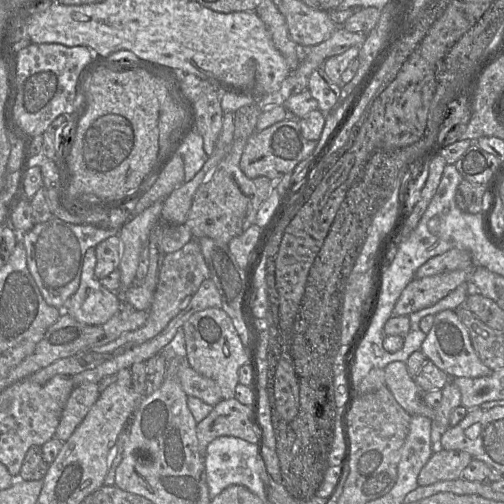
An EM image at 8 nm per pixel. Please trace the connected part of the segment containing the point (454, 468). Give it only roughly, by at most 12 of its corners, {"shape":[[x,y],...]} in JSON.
{"shape":[[435,451],[421,469],[418,485],[458,479],[472,456]]}

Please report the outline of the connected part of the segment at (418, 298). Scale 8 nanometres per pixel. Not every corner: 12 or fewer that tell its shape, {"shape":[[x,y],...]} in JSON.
{"shape":[[475,268],[414,278],[393,309],[409,316],[435,305]]}

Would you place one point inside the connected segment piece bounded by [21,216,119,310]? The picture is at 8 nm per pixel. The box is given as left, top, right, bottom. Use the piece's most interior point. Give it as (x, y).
(55, 249)

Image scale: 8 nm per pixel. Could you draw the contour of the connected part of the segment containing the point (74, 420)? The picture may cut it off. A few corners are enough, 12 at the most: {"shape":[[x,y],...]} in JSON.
{"shape":[[99,385],[75,386],[54,437],[67,441],[99,397]]}

